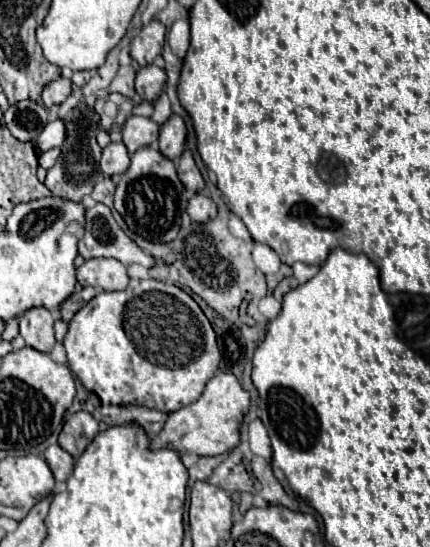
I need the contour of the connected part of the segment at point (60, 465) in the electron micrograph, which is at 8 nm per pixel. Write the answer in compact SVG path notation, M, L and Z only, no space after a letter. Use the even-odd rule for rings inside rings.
M52 444L44 450L44 458L56 478L56 482L64 482L70 474L72 474L72 468L74 468L74 458L64 450L60 448L58 444Z

